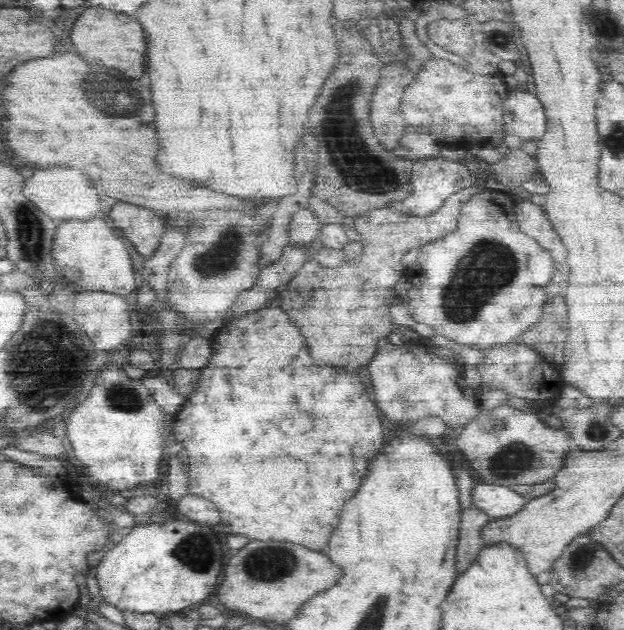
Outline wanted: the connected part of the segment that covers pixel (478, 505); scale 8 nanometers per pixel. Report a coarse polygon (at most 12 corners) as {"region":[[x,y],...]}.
{"region":[[477,480],[474,508],[490,518],[510,516],[524,498]]}

